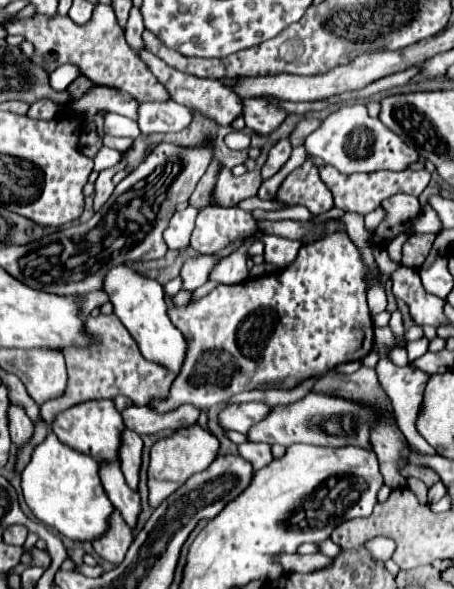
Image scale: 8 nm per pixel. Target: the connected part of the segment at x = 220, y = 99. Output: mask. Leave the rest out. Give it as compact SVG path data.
M142 49L140 53L140 59L146 63L146 67L154 73L154 77L166 87L168 95L176 101L176 103L182 103L214 121L218 121L220 125L230 125L238 115L242 115L242 101L238 99L238 95L234 95L232 89L224 87L220 81L212 81L212 79L200 79L200 77L194 77L194 75L186 75L186 73L180 73L172 67L168 67L166 63L162 63L156 55L152 55L150 51Z

